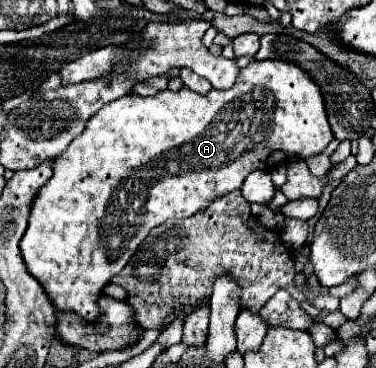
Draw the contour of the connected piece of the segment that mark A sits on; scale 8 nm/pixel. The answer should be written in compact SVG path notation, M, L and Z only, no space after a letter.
M264 60L264 62L250 62L246 68L240 70L238 74L238 82L228 88L228 90L210 90L208 94L196 94L194 90L188 90L188 86L182 86L178 92L166 88L154 96L138 96L138 94L126 94L106 106L102 106L88 122L86 128L80 136L76 136L70 146L54 158L52 162L52 178L38 190L32 208L30 208L30 220L28 220L28 228L20 240L20 250L24 256L24 262L30 270L30 274L44 286L46 294L50 296L52 304L60 310L72 310L78 312L84 320L94 322L100 314L98 310L98 296L102 294L106 282L110 282L112 276L116 276L126 262L132 258L132 254L136 252L136 248L140 246L140 242L148 236L148 232L154 226L160 226L162 222L166 222L168 218L188 218L192 214L196 214L198 210L202 210L204 206L208 206L214 198L228 194L232 190L238 190L242 186L242 180L254 172L254 170L272 170L272 166L280 164L282 160L292 160L292 158L310 158L318 152L322 152L328 142L332 140L332 130L326 118L326 110L324 110L324 100L322 94L318 90L318 86L308 78L306 72L298 70L298 66L288 64L288 62L280 62L280 60Z

